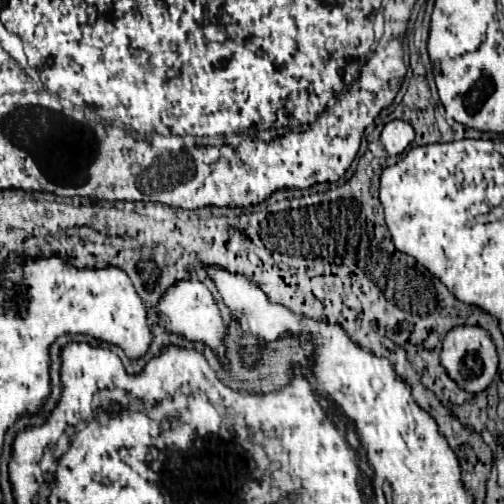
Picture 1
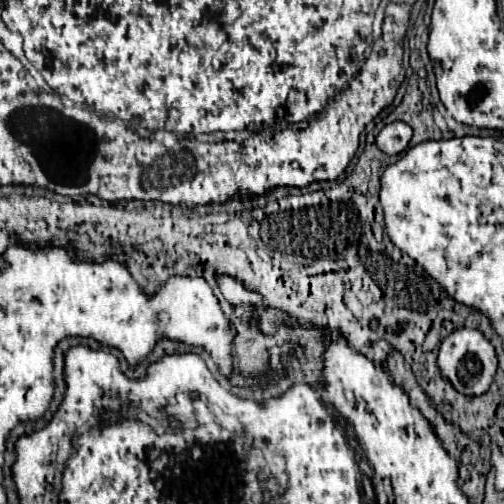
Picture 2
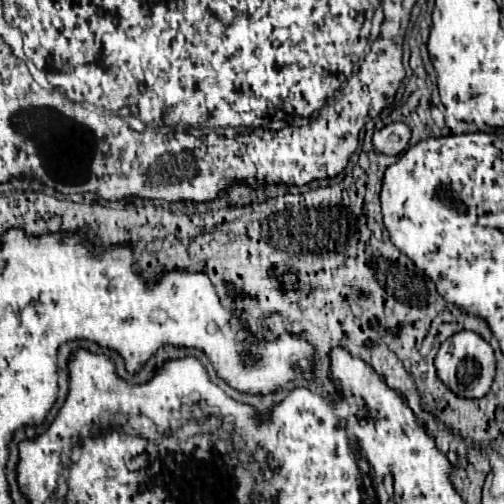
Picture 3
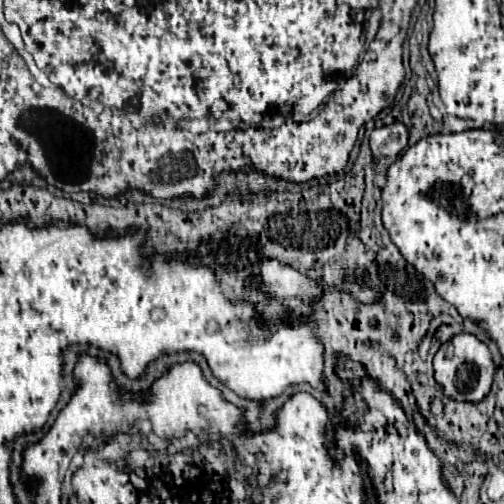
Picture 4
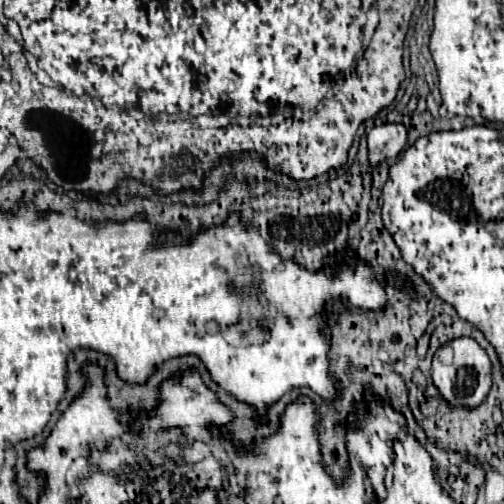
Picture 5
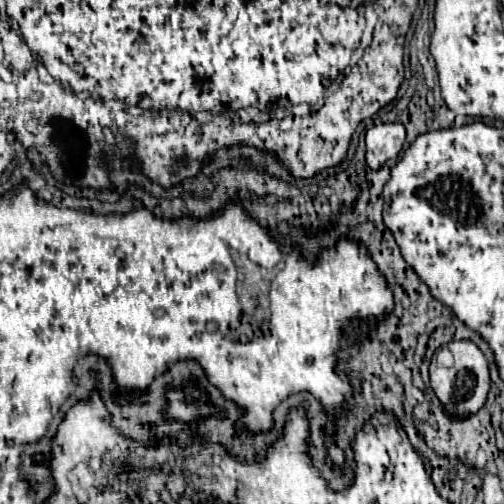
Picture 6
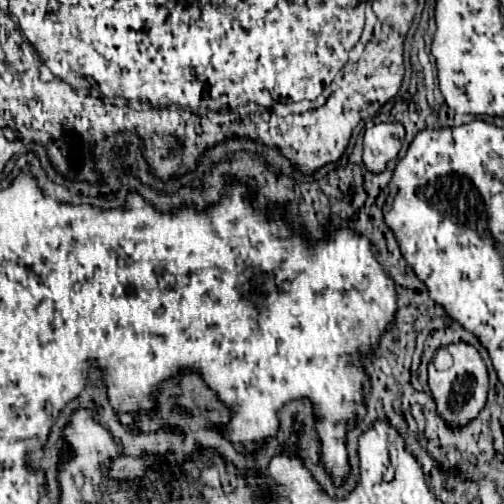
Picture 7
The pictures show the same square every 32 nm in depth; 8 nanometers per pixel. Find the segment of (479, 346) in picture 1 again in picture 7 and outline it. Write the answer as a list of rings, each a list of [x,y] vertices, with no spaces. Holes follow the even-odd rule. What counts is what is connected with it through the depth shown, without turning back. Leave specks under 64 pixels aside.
[[[456,342],[446,348],[452,354],[454,364],[448,370],[436,370],[434,364],[430,364],[428,366],[428,376],[430,376],[428,384],[434,394],[440,416],[444,416],[444,420],[448,420],[448,424],[460,426],[460,424],[466,424],[468,420],[476,418],[478,412],[484,408],[488,386],[490,386],[488,384],[488,370],[486,370],[486,362],[482,360],[480,352],[472,344]]]

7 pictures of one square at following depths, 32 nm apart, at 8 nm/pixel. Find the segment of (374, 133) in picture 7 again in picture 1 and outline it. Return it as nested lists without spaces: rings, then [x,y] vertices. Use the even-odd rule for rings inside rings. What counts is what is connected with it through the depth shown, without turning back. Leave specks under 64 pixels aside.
[[[392,120],[392,122],[388,122],[384,126],[384,130],[380,134],[380,142],[382,142],[382,146],[386,148],[386,152],[390,156],[398,156],[398,154],[402,154],[410,146],[414,136],[416,134],[414,134],[414,128],[412,128],[410,122],[406,122],[406,120]]]

